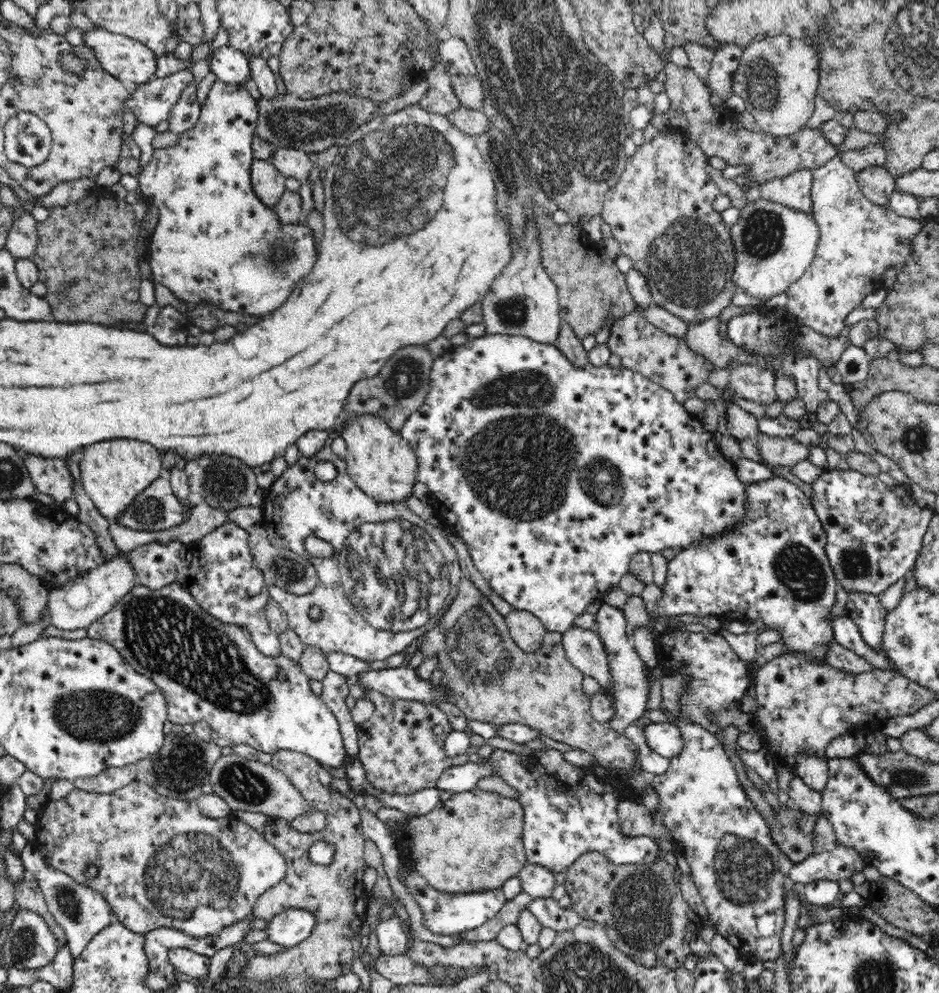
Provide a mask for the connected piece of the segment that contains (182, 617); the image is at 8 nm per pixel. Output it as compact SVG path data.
M172 583L158 590L137 584L112 608L86 629L87 638L106 641L138 674L160 687L166 699L166 718L172 724L204 721L210 725L211 741L220 748L249 744L258 752L272 754L292 750L314 757L317 762L342 767L350 759L344 749L339 722L310 689L309 676L296 661L280 655L274 658L262 654L246 626L222 623L198 604L183 583Z

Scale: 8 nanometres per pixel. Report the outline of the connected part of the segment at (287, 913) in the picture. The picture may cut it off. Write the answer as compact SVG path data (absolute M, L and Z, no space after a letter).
M288 909L269 919L270 925L265 930L270 941L280 944L286 948L290 948L307 940L313 933L314 927L317 925L317 918L309 910L304 909Z

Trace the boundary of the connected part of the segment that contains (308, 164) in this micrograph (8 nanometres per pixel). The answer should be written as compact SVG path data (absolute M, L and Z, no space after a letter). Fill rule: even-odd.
M278 148L270 161L285 177L304 182L313 167L311 159L310 155L302 150Z

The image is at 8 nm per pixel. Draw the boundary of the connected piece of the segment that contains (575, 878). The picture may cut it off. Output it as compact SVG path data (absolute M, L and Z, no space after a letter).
M582 852L565 871L565 886L571 898L570 907L582 919L590 919L604 927L615 947L644 967L666 966L671 970L684 967L686 956L691 954L690 941L698 937L704 926L700 918L684 901L672 875L673 865L664 859L650 863L616 864L601 852Z

